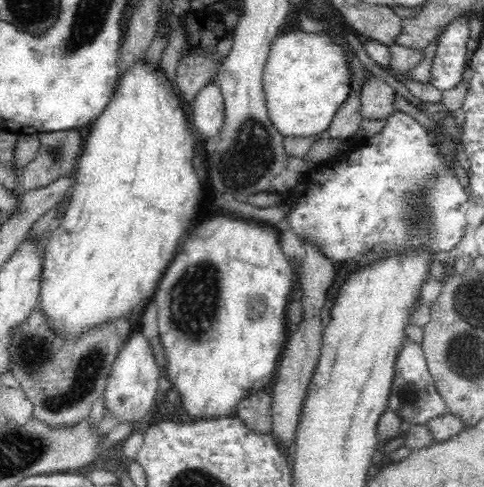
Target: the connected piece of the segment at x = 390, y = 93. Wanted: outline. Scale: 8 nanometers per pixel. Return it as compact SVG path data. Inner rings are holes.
M370 75L370 80L361 91L360 112L366 120L386 120L395 112L394 90L376 75Z

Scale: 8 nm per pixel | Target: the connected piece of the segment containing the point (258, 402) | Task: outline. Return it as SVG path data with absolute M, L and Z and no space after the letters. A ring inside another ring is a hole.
M269 390L250 392L240 400L235 413L242 418L250 431L268 432L271 430L271 393Z

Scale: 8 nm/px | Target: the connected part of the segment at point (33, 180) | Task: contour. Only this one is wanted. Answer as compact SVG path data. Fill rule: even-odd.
M80 127L70 128L70 130L42 132L38 133L38 137L40 137L40 146L36 156L18 172L20 179L17 191L19 194L42 188L42 186L52 184L56 179L73 174L83 150Z

